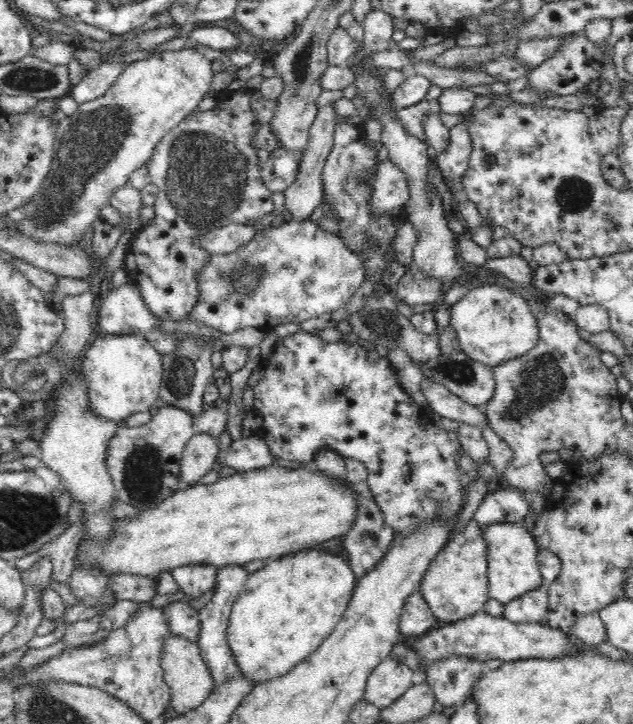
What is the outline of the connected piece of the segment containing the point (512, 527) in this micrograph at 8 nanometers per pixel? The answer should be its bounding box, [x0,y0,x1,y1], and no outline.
[482,523,543,604]

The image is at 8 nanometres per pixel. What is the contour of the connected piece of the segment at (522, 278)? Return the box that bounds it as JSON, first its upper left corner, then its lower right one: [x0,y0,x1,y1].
[482,255,533,288]

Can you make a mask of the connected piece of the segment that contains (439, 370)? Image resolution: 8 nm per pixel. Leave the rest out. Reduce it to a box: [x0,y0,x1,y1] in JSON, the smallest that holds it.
[418,351,494,406]

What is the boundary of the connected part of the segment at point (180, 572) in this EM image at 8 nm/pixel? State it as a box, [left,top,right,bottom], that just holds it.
[171,564,217,598]

